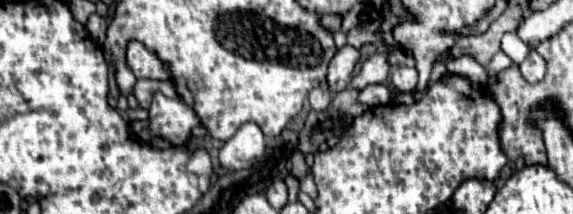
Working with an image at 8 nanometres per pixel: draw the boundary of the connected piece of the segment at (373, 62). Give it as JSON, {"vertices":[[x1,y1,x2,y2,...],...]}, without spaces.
{"vertices":[[373,54,369,60,365,60,359,68,359,72,353,76,351,86,353,88,365,88,369,84,381,84,389,78,391,66,387,64,387,54]]}

